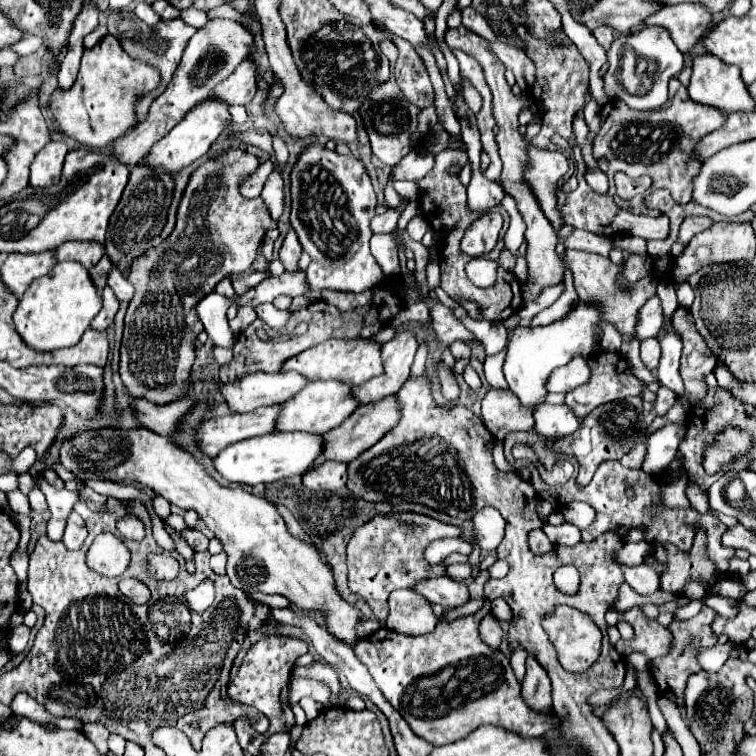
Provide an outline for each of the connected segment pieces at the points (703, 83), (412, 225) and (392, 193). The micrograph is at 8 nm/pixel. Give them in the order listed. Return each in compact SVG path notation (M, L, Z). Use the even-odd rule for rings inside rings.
M703 53L703 55L695 55L693 57L693 73L691 73L691 81L689 81L687 93L689 93L689 97L693 101L723 109L725 113L753 109L753 99L749 97L745 83L741 81L739 69L735 65L727 65L725 61L721 61L719 57L711 55L711 53Z
M415 215L407 225L407 233L413 241L421 241L427 231L429 231L429 221L425 221L423 215Z
M391 175L388 176L387 185L384 190L385 201L389 207L398 207L401 204L408 204L407 201L402 200L399 194L393 188L393 180Z

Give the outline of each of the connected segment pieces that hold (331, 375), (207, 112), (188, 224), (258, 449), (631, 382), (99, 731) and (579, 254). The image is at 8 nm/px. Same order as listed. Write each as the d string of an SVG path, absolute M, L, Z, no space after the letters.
M357 337L357 339L329 339L311 349L305 349L303 353L287 361L283 371L297 371L309 379L339 379L349 381L353 385L361 385L369 381L369 377L375 377L375 373L381 373L381 369L383 369L381 343Z
M213 97L203 99L199 105L191 107L187 111L187 115L183 117L183 121L179 121L161 141L157 141L157 145L153 145L153 149L145 157L145 163L153 165L153 167L161 167L169 175L175 175L183 167L193 163L195 159L203 157L209 151L209 147L217 141L221 131L227 129L231 123L233 121L231 121L229 105L225 101L219 101L219 99L213 99Z
M229 149L221 157L201 165L191 175L179 203L173 233L159 247L149 249L139 261L133 261L127 279L135 287L135 295L127 307L119 349L119 375L133 397L167 405L187 395L191 365L195 361L195 339L203 331L203 323L195 311L197 303L221 279L247 271L265 229L277 227L261 197L245 199L237 189L241 179L257 167L257 157L239 149Z
M275 431L229 445L229 449L221 451L215 457L215 467L231 483L243 483L243 485L275 483L281 479L303 475L321 455L323 447L325 447L323 435L303 433L303 431L289 431L289 433Z
M599 351L599 353L589 357L589 365L591 365L591 379L585 385L581 385L581 387L577 387L577 389L573 389L565 395L565 403L573 409L573 413L579 419L585 417L587 413L591 413L601 403L609 403L609 401L615 401L615 399L625 399L629 395L641 395L643 383L631 373L625 357L621 353L611 353L611 351L601 353Z
M87 723L83 725L83 733L93 741L93 745L105 755L109 749L107 749L107 737L109 737L109 731L105 727L101 727L99 723Z
M565 249L565 263L571 269L573 285L575 285L575 291L579 295L579 301L597 303L603 311L603 321L613 321L621 335L635 337L635 313L637 313L637 309L641 309L641 305L649 297L655 295L653 277L645 277L641 283L633 285L633 289L621 289L615 283L615 275L617 275L619 265L611 263L609 257L589 253L589 251L579 251L579 249Z

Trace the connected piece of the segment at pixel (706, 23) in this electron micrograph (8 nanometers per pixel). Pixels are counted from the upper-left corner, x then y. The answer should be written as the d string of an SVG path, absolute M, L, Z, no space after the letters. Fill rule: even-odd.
M681 3L681 5L667 5L661 11L653 13L645 23L635 27L633 31L639 31L645 25L661 25L669 29L675 45L681 53L691 51L703 35L713 27L711 23L713 15L707 11L701 3Z

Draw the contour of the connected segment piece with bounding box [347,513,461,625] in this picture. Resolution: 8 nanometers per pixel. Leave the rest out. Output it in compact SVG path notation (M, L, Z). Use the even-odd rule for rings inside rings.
M387 513L375 515L353 531L347 545L347 567L349 567L349 589L361 595L381 625L387 617L387 597L395 589L413 589L419 581L441 577L443 565L429 565L421 557L421 549L439 537L459 537L461 529L439 523L417 513ZM397 541L397 543L393 543Z

